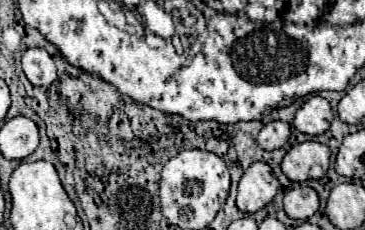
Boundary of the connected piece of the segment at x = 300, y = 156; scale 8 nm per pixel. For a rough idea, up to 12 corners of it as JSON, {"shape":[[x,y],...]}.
{"shape":[[317,140],[291,146],[281,162],[291,182],[309,180],[309,168],[327,170],[329,146]]}

